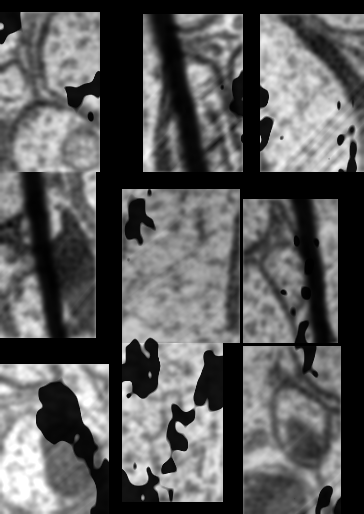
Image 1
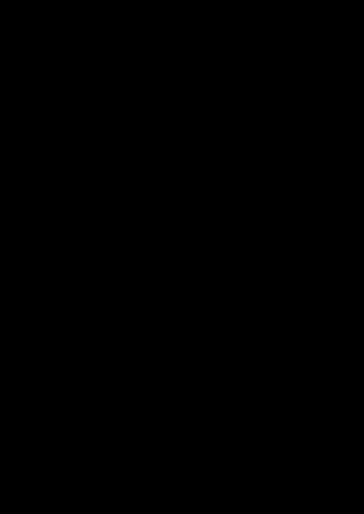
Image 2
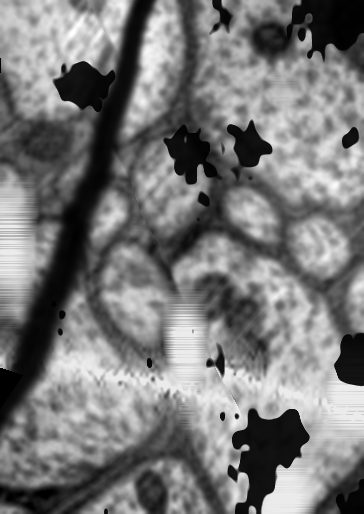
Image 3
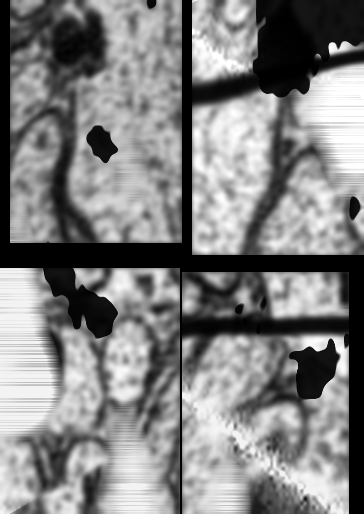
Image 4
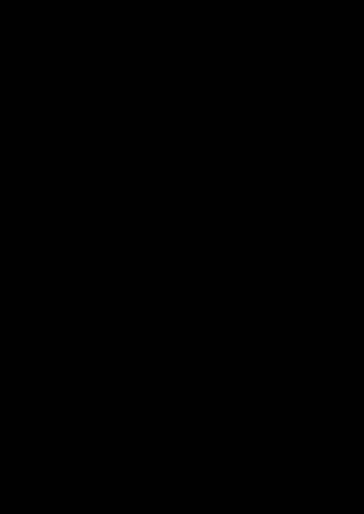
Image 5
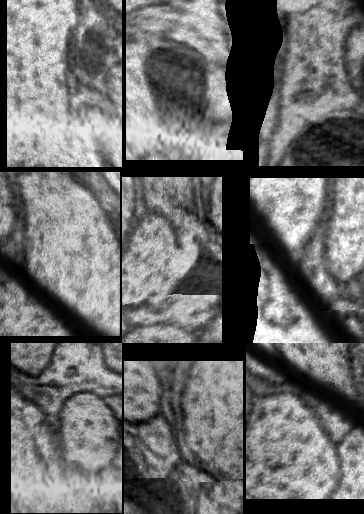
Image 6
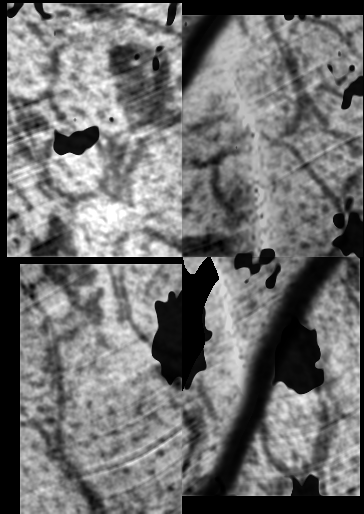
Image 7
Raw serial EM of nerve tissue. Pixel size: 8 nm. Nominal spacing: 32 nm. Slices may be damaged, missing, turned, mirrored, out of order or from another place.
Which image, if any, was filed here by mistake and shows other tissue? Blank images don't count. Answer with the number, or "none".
3

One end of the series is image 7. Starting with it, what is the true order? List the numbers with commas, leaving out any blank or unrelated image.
7, 4, 6, 1

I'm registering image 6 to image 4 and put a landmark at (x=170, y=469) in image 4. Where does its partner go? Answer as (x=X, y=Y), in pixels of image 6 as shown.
(x=145, y=203)

